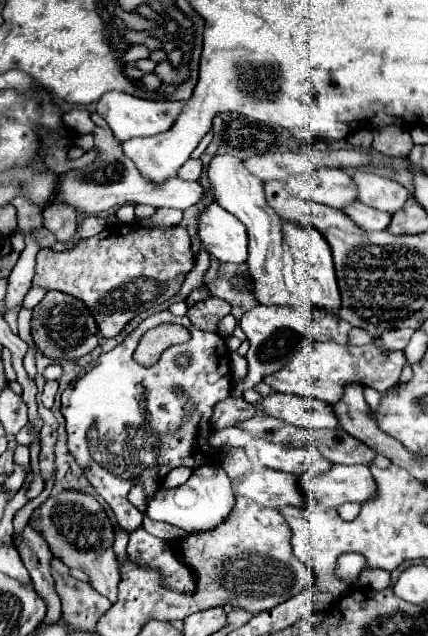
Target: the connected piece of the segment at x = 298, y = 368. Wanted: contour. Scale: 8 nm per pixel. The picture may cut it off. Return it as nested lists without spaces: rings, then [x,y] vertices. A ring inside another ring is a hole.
[[[326,341],[326,343],[312,343],[310,347],[302,349],[290,361],[288,367],[280,369],[280,373],[274,373],[272,377],[266,377],[266,383],[280,393],[312,397],[312,399],[320,399],[324,403],[336,405],[342,399],[344,387],[348,383],[360,383],[364,387],[376,389],[378,393],[388,391],[390,385],[398,383],[398,377],[406,363],[408,361],[402,351],[392,351],[384,355],[372,343],[354,347],[354,345],[338,345],[334,341]]]

